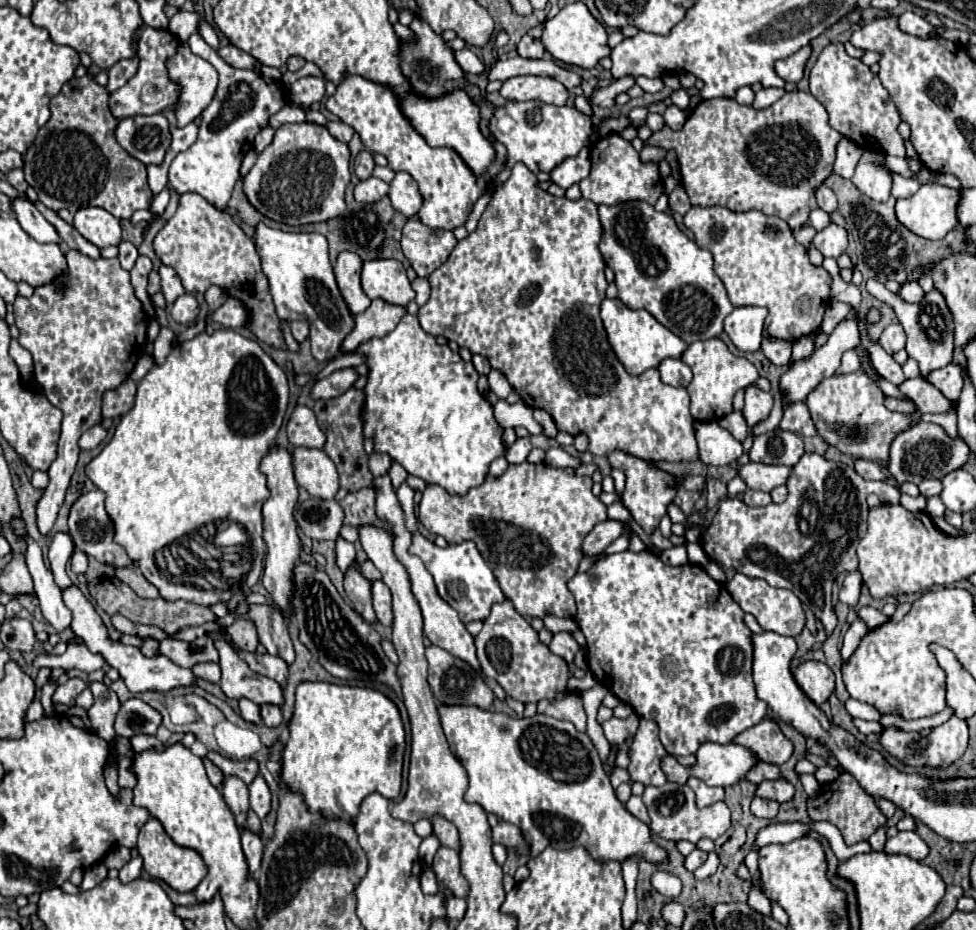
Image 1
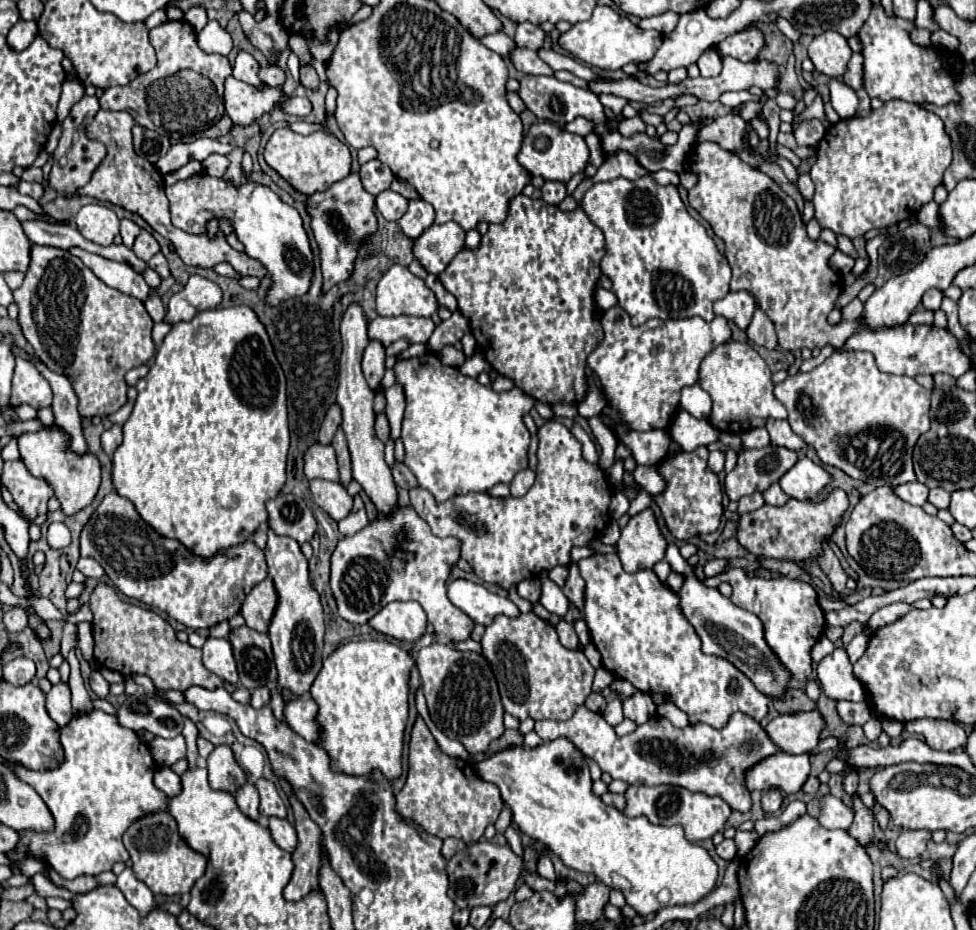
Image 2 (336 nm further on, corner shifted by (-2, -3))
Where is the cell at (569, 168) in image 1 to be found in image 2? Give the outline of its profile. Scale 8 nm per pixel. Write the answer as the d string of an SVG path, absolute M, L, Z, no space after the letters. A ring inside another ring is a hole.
M544 182L540 192L542 192L542 200L552 206L558 206L566 198L566 186L562 182Z

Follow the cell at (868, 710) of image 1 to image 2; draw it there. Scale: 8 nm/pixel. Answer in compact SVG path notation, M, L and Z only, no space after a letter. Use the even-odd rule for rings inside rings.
M870 718L866 724L864 724L864 734L868 740L878 740L878 736L882 734L882 726L880 726L880 720L876 718Z

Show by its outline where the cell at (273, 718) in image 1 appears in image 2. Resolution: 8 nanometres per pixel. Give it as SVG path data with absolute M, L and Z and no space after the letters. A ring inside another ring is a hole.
M264 686L264 688L256 688L256 692L252 692L252 698L250 698L250 704L254 708L262 708L270 702L270 690Z

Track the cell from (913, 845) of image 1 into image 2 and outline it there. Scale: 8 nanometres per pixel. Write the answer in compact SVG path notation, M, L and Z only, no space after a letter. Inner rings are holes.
M902 830L896 840L896 850L906 860L918 860L926 850L930 836L932 832L924 832L924 830Z

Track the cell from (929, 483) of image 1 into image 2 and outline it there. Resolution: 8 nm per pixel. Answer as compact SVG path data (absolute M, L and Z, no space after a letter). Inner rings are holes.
M934 488L930 490L928 500L936 506L936 508L948 508L950 506L950 492L942 490L942 488Z

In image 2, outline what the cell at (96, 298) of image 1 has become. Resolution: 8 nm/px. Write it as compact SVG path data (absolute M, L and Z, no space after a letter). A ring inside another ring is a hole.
M30 248L30 266L24 274L24 282L14 290L14 302L20 308L18 322L24 336L34 346L40 360L54 372L70 378L74 392L80 400L80 416L106 416L120 410L126 404L126 382L124 374L140 364L146 364L154 356L152 342L152 318L144 304L116 288L106 286L94 272L82 264L80 258L60 248Z

